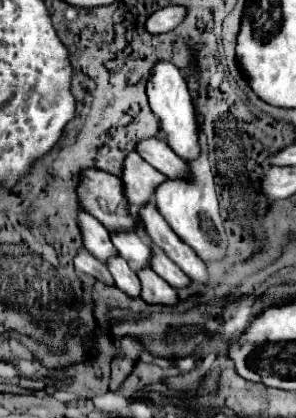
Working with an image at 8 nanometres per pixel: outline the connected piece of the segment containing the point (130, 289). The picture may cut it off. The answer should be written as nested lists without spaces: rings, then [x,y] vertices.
[[[113,257],[107,261],[107,267],[115,279],[115,285],[129,297],[137,299],[141,295],[141,283],[139,277],[127,267],[127,261],[123,257]]]

